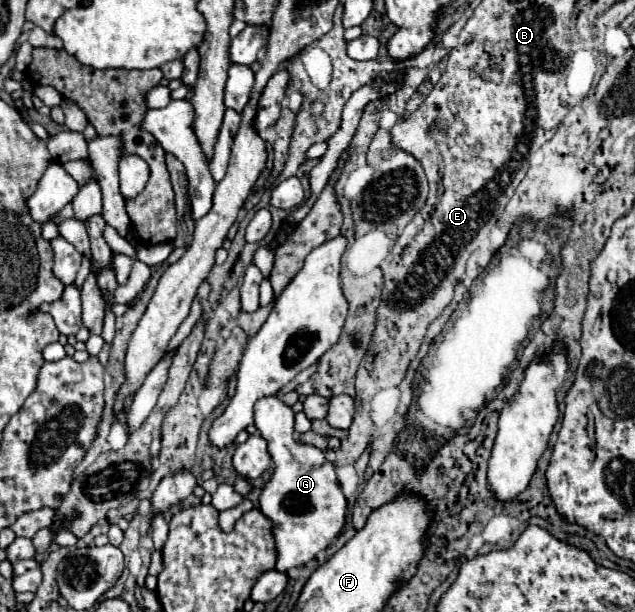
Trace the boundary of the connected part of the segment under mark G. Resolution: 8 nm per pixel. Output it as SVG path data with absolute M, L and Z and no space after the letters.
M277 395L259 399L255 405L255 427L261 433L261 437L267 441L267 453L273 461L273 473L269 481L265 483L261 495L259 495L259 509L265 517L271 519L271 531L275 539L275 551L277 551L277 571L289 571L293 567L305 565L311 559L317 557L319 551L323 551L343 529L345 525L345 513L347 513L347 499L343 491L339 489L339 481L335 475L335 465L325 457L325 453L313 445L305 445L295 437L293 431L293 411L281 403Z

